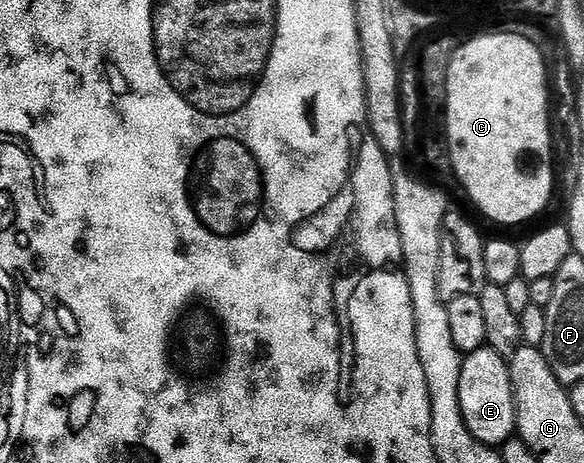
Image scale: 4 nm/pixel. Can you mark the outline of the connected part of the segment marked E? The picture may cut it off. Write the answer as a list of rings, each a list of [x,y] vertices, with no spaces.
[[[480,348],[463,358],[459,377],[459,408],[463,413],[463,423],[467,425],[467,433],[484,446],[502,447],[516,433],[515,394],[511,391],[509,362],[502,353]]]

